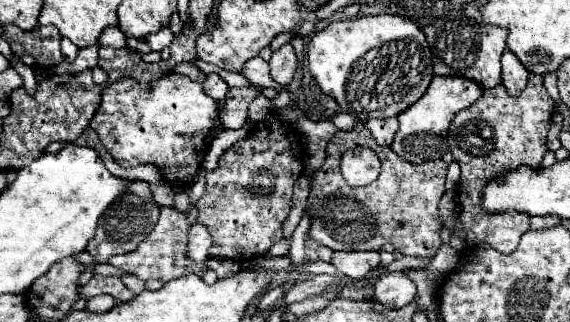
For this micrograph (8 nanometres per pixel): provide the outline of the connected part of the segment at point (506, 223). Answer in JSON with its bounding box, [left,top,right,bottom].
[448,73,554,253]

